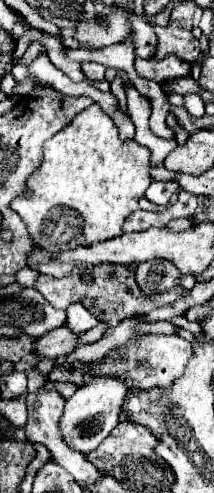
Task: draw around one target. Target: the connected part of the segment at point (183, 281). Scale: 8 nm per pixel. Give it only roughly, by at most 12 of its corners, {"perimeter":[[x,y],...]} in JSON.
{"perimeter":[[163,259],[137,267],[135,281],[145,295],[173,287],[191,291],[195,277],[179,275]]}

